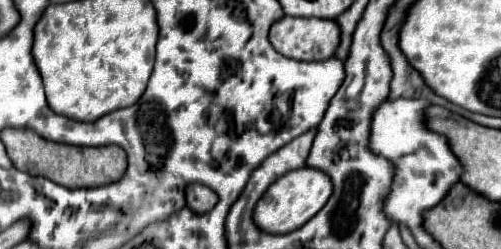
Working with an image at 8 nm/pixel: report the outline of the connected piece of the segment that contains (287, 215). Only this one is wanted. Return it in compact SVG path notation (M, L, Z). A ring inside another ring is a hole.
M301 167L301 169L289 171L283 177L279 177L259 199L255 213L253 213L253 221L257 227L261 227L267 233L295 231L301 225L305 225L317 211L321 211L325 207L325 203L329 201L331 193L333 193L331 185L333 185L331 179L327 175L323 175L319 169Z

